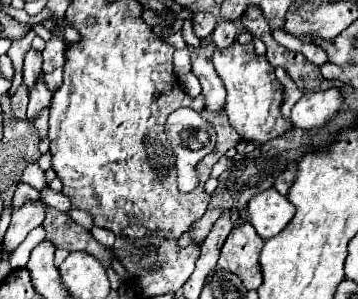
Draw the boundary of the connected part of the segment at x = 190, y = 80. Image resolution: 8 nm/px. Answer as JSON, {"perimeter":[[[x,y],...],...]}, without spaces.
{"perimeter":[[[190,71],[190,73],[186,73],[186,75],[180,79],[180,83],[182,83],[184,91],[188,91],[192,97],[198,97],[198,95],[202,93],[200,81],[198,81],[198,77],[196,77],[192,71]]]}

